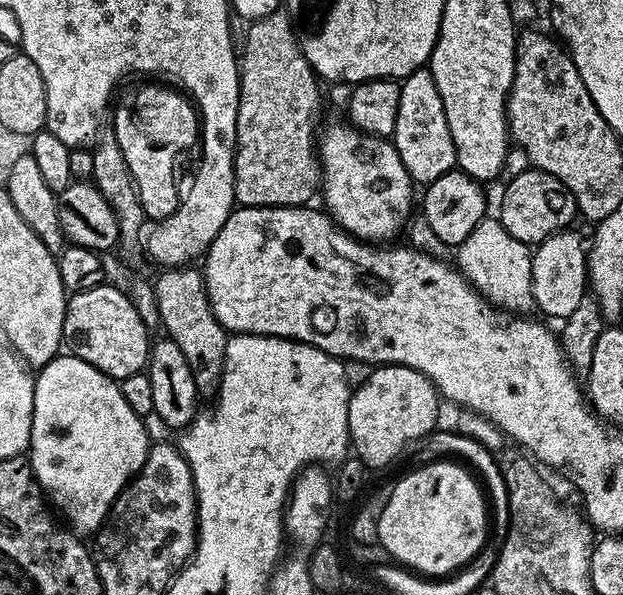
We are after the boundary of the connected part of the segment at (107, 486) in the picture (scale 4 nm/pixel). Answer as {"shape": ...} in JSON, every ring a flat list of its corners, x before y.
{"shape":[[57,354,55,359,39,368,35,381,34,413,26,452,28,464,32,466,36,484,47,502,68,518,67,526,81,537,95,536,103,528,100,526,109,522,113,503,146,461,150,438,144,428,145,420,130,409,117,380,94,369,94,365,82,361,77,355]]}

